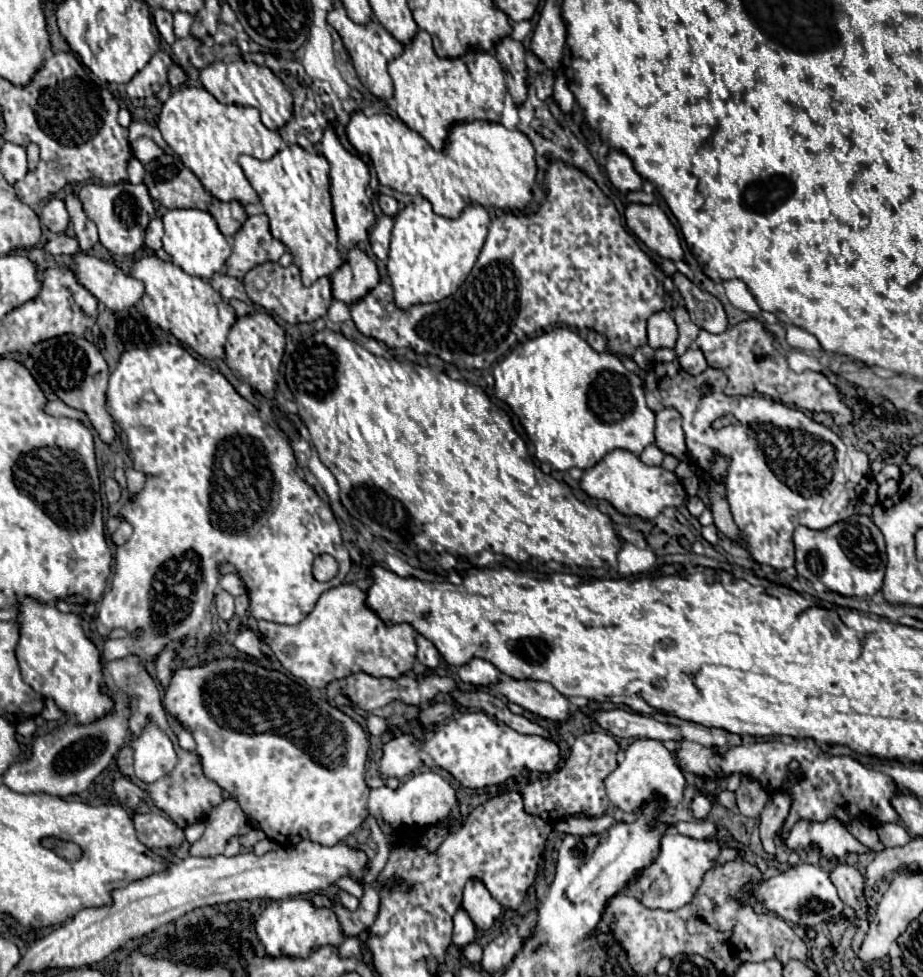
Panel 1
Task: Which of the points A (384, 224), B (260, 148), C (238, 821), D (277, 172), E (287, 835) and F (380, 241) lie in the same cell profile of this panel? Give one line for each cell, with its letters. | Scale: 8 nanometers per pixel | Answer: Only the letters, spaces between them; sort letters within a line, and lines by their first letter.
A F
B
C
D
E

